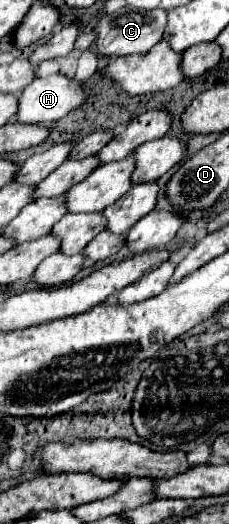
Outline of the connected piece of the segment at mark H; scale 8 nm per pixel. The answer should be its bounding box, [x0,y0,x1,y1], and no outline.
[17,75,87,125]

